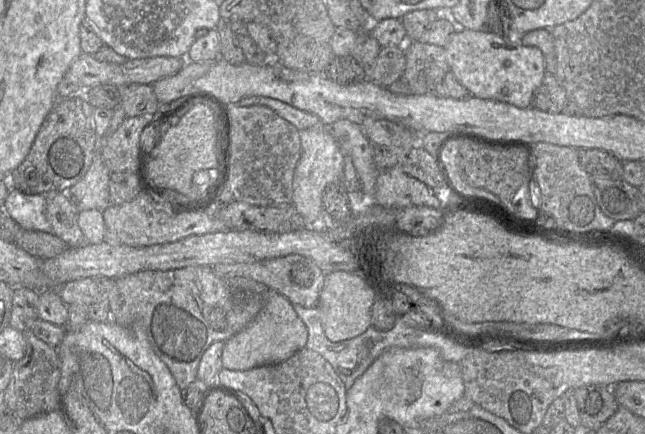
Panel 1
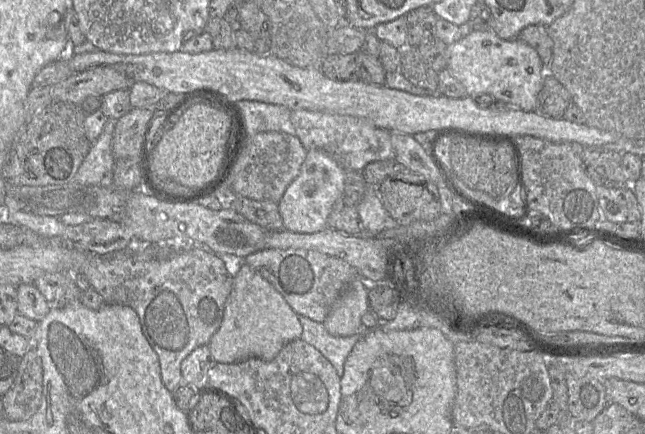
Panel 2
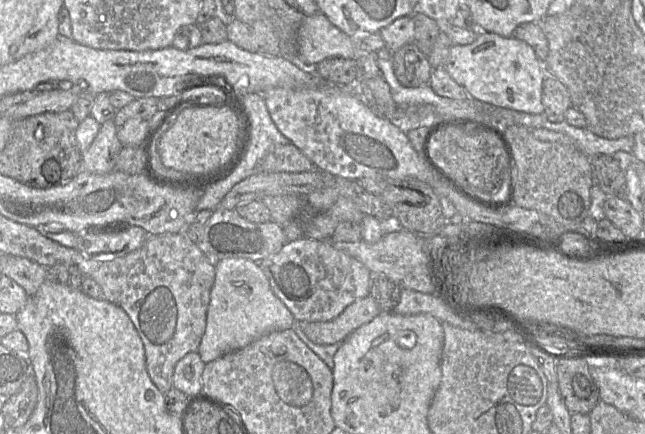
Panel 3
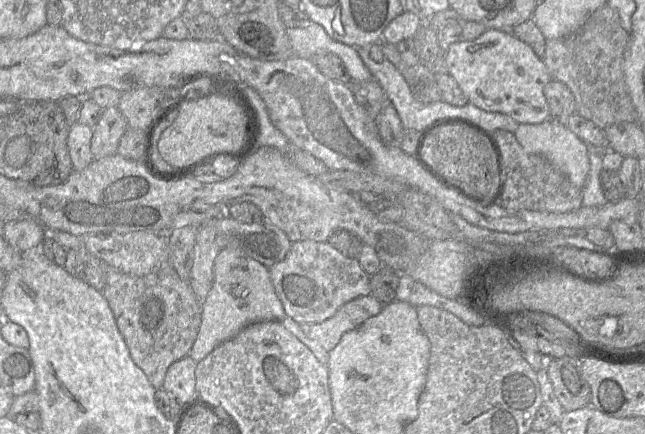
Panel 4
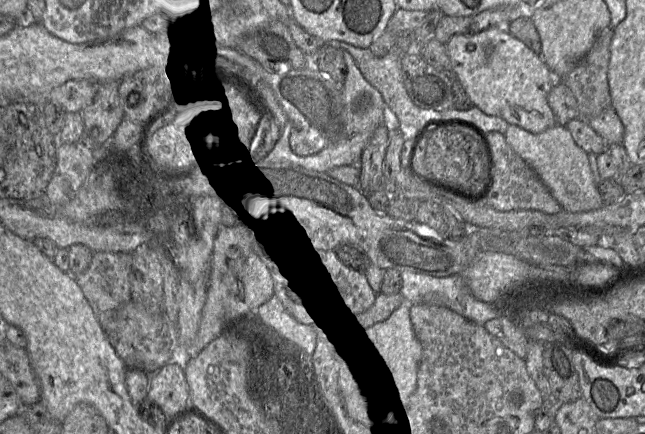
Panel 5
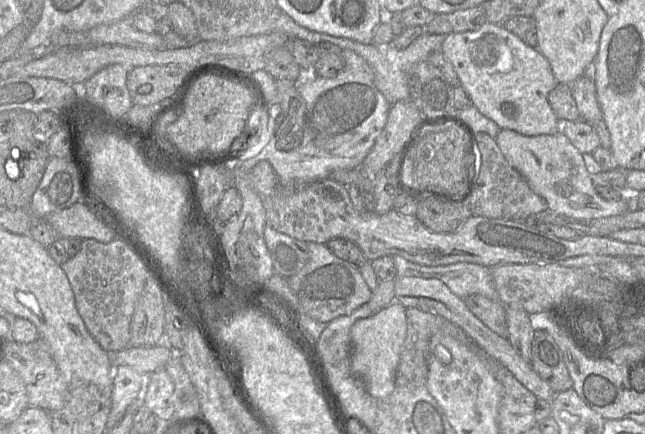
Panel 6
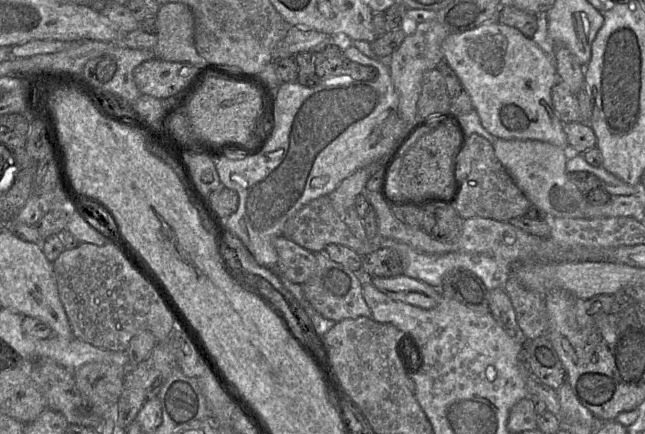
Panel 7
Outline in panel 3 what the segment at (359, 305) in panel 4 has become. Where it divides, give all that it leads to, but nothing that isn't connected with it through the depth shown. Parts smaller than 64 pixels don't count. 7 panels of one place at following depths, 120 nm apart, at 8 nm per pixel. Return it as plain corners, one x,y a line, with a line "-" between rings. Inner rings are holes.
368,295
351,303
331,321
297,322
312,342
318,345
330,345
344,341
353,331
369,323
380,313
379,305

